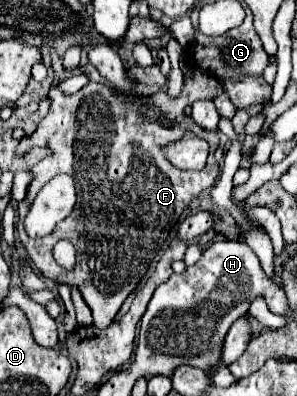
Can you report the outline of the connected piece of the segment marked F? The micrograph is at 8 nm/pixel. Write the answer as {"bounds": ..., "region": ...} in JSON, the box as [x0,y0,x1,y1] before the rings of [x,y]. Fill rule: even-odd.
{"bounds":[16,67,224,329],"region":[[[197,67],[185,71],[183,91],[177,97],[169,97],[167,91],[153,95],[153,101],[169,113],[169,121],[177,121],[171,127],[163,127],[137,117],[137,113],[133,113],[129,105],[121,105],[121,101],[113,97],[113,91],[103,83],[91,81],[73,95],[65,95],[59,89],[59,83],[59,79],[53,79],[49,89],[49,115],[39,123],[31,137],[21,140],[16,149],[16,155],[26,154],[34,146],[47,145],[51,149],[49,157],[39,161],[29,171],[33,179],[27,187],[25,199],[19,203],[17,235],[39,273],[55,283],[77,287],[93,313],[93,325],[97,329],[107,329],[127,295],[147,273],[173,225],[179,223],[181,211],[203,189],[213,187],[221,173],[221,167],[213,157],[219,147],[219,135],[201,129],[191,121],[191,117],[185,117],[185,107],[196,100],[213,100],[224,89],[217,79]],[[185,131],[191,131],[209,143],[207,167],[201,171],[175,169],[161,151],[161,143],[173,143],[181,139]],[[59,173],[71,175],[75,181],[77,203],[73,211],[77,211],[77,215],[63,219],[53,233],[41,239],[31,239],[23,233],[23,211],[29,211],[35,193],[39,193],[41,187]],[[75,237],[77,265],[71,271],[65,271],[53,259],[53,245],[59,239],[75,241]]]}

